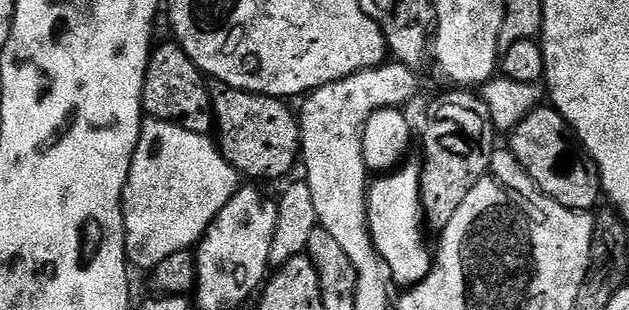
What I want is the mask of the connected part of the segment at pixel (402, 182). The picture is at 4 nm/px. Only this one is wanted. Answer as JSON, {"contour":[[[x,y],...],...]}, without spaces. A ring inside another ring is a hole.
{"contour":[[[399,165],[397,168],[383,173],[369,183],[366,196],[366,219],[370,225],[370,235],[374,247],[380,256],[392,268],[395,283],[402,288],[413,288],[430,275],[432,250],[426,247],[422,239],[424,231],[424,215],[422,213],[422,197],[420,196],[421,169],[417,165]]]}

